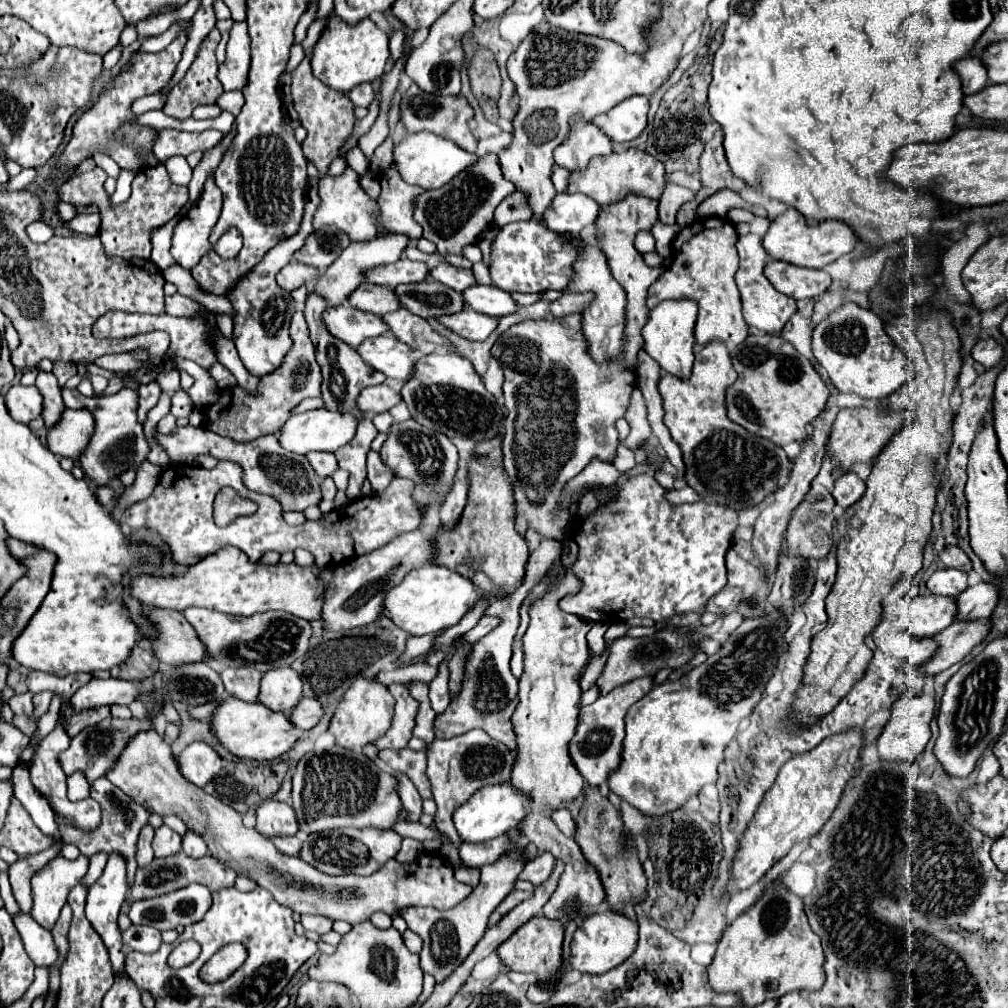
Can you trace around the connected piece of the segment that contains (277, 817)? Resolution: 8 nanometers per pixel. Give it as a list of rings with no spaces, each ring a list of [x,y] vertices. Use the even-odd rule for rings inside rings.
[[[268,799],[258,807],[256,815],[258,815],[256,829],[264,837],[298,833],[298,819],[296,819],[294,807],[290,803],[280,803],[280,801]]]

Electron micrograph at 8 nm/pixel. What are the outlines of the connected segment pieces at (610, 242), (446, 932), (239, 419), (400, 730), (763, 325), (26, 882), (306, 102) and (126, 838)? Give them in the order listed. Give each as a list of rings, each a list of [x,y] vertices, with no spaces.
[[[628,195],[628,199],[620,199],[620,203],[610,203],[604,205],[604,211],[600,211],[600,219],[596,221],[598,229],[598,239],[602,243],[602,251],[608,257],[610,271],[614,279],[622,285],[624,291],[628,291],[628,307],[626,307],[626,335],[628,335],[628,347],[626,347],[626,357],[632,361],[634,355],[640,351],[644,339],[640,335],[642,325],[646,323],[648,317],[648,307],[646,307],[646,295],[648,287],[664,273],[664,267],[648,267],[642,259],[642,255],[634,249],[634,237],[638,231],[646,229],[656,223],[658,219],[658,201],[654,199],[644,199],[644,195]]]
[[[512,831],[510,837],[512,837],[512,841],[518,843],[518,851],[514,851],[512,855],[510,853],[504,855],[502,859],[498,859],[492,865],[480,867],[478,869],[480,871],[478,887],[460,905],[456,905],[448,911],[438,911],[432,907],[424,907],[424,909],[422,907],[408,907],[408,909],[400,911],[400,917],[408,923],[408,929],[412,929],[414,933],[418,933],[424,939],[424,947],[420,953],[420,965],[422,965],[422,971],[434,975],[436,983],[444,981],[468,957],[468,953],[474,949],[474,945],[484,937],[488,917],[504,901],[504,897],[512,891],[514,881],[518,879],[520,871],[524,869],[524,863],[520,861],[520,853],[522,853],[524,843],[516,831]]]
[[[300,311],[294,313],[292,325],[290,325],[290,337],[292,337],[292,351],[288,351],[288,355],[284,357],[284,363],[276,371],[272,371],[272,375],[262,375],[254,393],[248,393],[242,387],[230,389],[230,403],[222,407],[218,413],[210,413],[206,421],[206,429],[214,431],[216,435],[230,437],[234,441],[258,439],[260,435],[274,433],[288,419],[290,411],[302,399],[320,395],[322,375],[314,359],[316,347],[308,335],[308,325]]]
[[[392,683],[388,685],[392,697],[396,699],[396,707],[394,707],[394,717],[392,717],[392,725],[390,729],[384,733],[382,739],[376,739],[376,747],[378,749],[402,749],[408,745],[410,737],[412,737],[412,727],[414,727],[414,719],[416,719],[416,711],[418,711],[418,701],[414,701],[408,693],[406,685],[400,683]]]
[[[748,233],[748,235],[738,239],[736,249],[738,249],[738,255],[740,255],[740,269],[736,273],[736,285],[740,289],[742,313],[744,313],[746,323],[760,329],[760,331],[764,331],[764,333],[780,331],[788,323],[788,319],[796,313],[796,303],[794,303],[794,299],[778,293],[768,283],[768,279],[764,277],[762,269],[764,269],[764,265],[768,261],[768,255],[766,255],[766,251],[762,247],[762,237],[758,237],[754,233]]]
[[[62,843],[38,853],[38,855],[32,855],[32,857],[24,857],[24,859],[18,859],[14,865],[10,865],[10,885],[12,885],[12,891],[14,891],[14,897],[20,905],[20,909],[24,913],[30,913],[32,911],[32,897],[30,897],[30,877],[40,869],[44,867],[50,859],[58,857],[60,855],[60,847]]]
[[[302,61],[292,71],[292,99],[294,99],[294,109],[300,115],[300,123],[308,131],[308,137],[302,143],[304,157],[316,165],[320,175],[324,175],[330,161],[334,159],[334,155],[338,155],[342,143],[352,133],[352,127],[356,123],[354,105],[348,99],[348,95],[344,95],[342,91],[336,91],[332,87],[326,87],[320,79],[316,79],[312,75],[310,61]]]
[[[100,777],[100,779],[96,779],[96,783],[92,783],[92,797],[102,807],[102,823],[100,823],[100,827],[94,829],[92,833],[82,833],[82,831],[74,829],[72,825],[68,825],[66,821],[56,817],[62,839],[64,839],[64,843],[76,845],[82,855],[92,855],[92,853],[106,853],[106,855],[118,853],[118,855],[124,855],[124,859],[128,859],[128,885],[132,885],[132,879],[134,879],[134,873],[136,873],[136,861],[134,861],[136,841],[138,841],[140,829],[148,823],[150,813],[140,803],[136,803],[134,799],[124,795],[118,787],[114,787],[106,777]]]

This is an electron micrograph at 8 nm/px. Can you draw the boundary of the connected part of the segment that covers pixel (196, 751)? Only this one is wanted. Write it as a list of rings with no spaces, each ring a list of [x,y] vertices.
[[[196,741],[180,753],[178,767],[184,779],[188,779],[196,787],[204,787],[222,769],[222,759],[212,747]]]

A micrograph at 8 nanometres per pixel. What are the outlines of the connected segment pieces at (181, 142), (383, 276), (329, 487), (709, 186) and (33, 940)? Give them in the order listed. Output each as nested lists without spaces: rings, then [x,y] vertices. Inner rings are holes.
[[[162,129],[158,131],[158,139],[154,143],[154,157],[158,159],[158,163],[164,165],[170,157],[176,155],[188,157],[194,151],[212,149],[220,139],[222,133],[214,129],[206,129],[200,133],[180,133],[180,131]]]
[[[400,259],[390,265],[380,265],[374,269],[364,271],[364,281],[382,285],[382,287],[396,287],[402,283],[416,283],[428,277],[428,265],[410,261],[410,259]]]
[[[326,477],[324,481],[322,481],[322,495],[324,495],[324,503],[320,503],[320,511],[322,513],[330,513],[332,509],[334,509],[334,497],[336,497],[336,485],[334,485],[334,481],[330,479],[330,477]]]
[[[718,131],[708,143],[706,149],[700,157],[700,179],[702,179],[702,189],[696,193],[696,197],[684,207],[684,213],[680,213],[682,223],[690,223],[694,219],[694,209],[700,201],[710,197],[712,193],[720,189],[732,189],[732,191],[742,191],[746,185],[742,179],[738,179],[732,169],[728,167],[724,147],[722,147],[722,131]]]
[[[20,913],[14,919],[14,925],[18,927],[24,948],[27,953],[30,953],[30,959],[36,967],[51,966],[56,963],[58,949],[48,929],[40,927],[30,915],[24,913]]]

